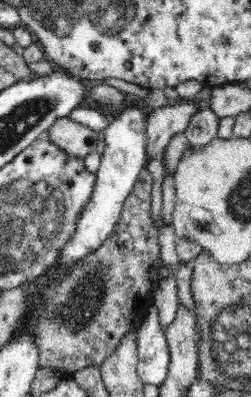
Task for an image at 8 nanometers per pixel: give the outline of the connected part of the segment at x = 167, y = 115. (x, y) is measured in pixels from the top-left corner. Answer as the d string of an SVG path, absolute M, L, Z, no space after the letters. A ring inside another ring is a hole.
M185 102L177 105L166 105L148 112L146 119L146 161L144 167L153 159L163 154L169 141L178 133L184 132L194 116L203 105Z

